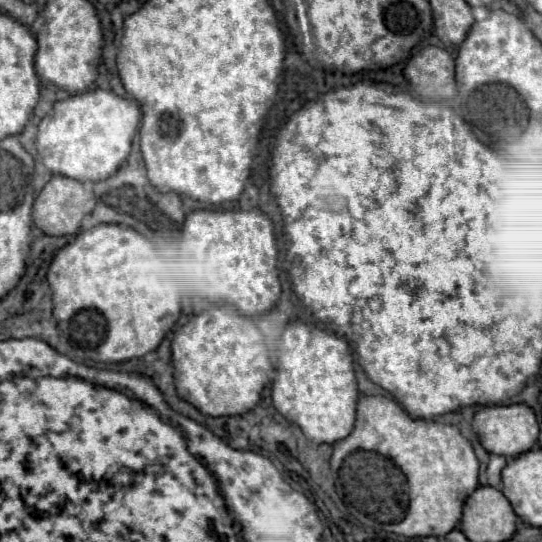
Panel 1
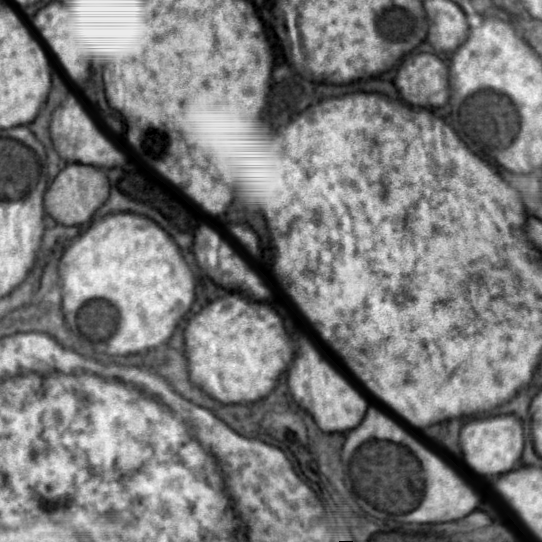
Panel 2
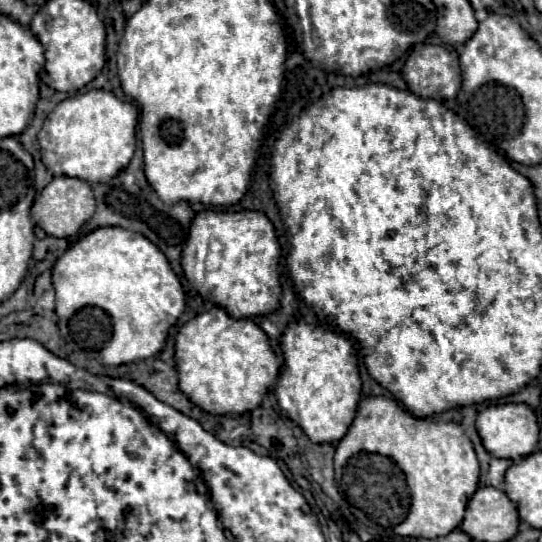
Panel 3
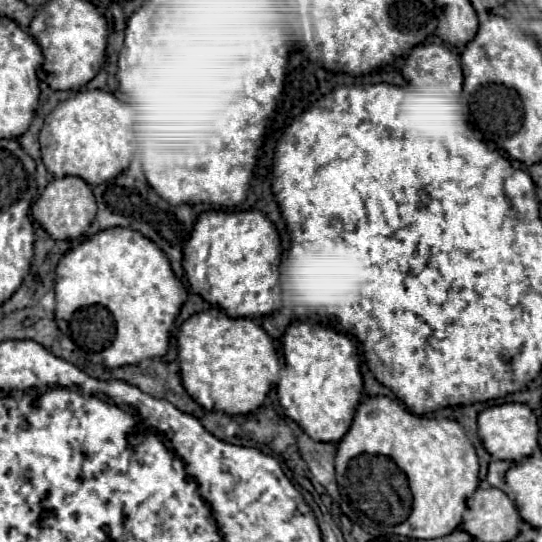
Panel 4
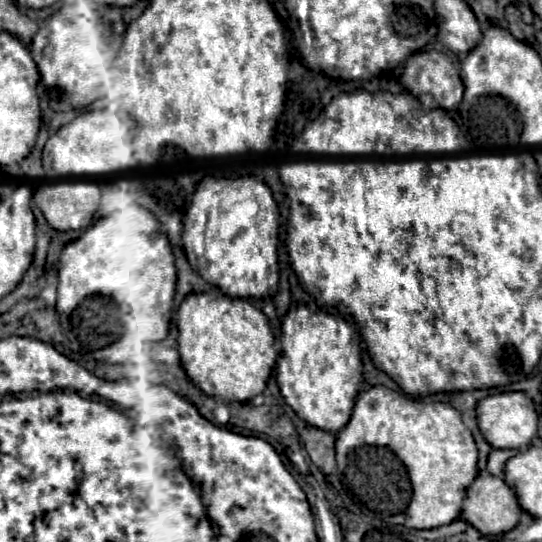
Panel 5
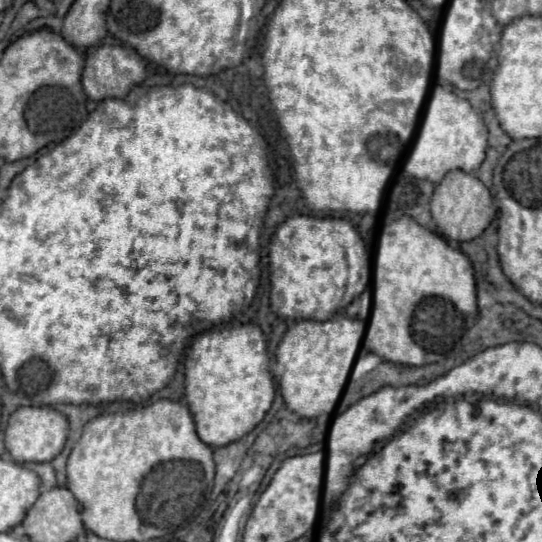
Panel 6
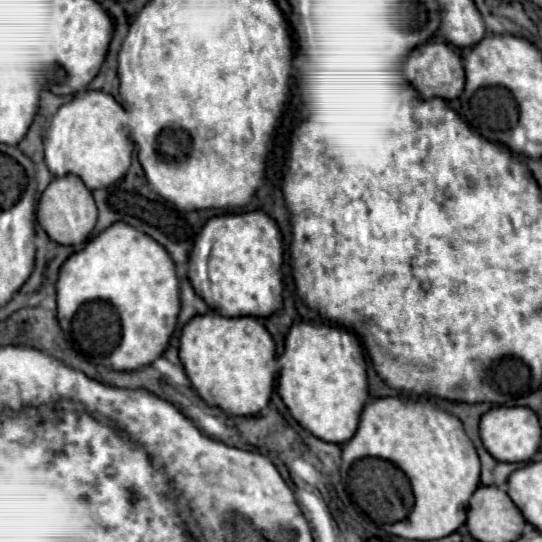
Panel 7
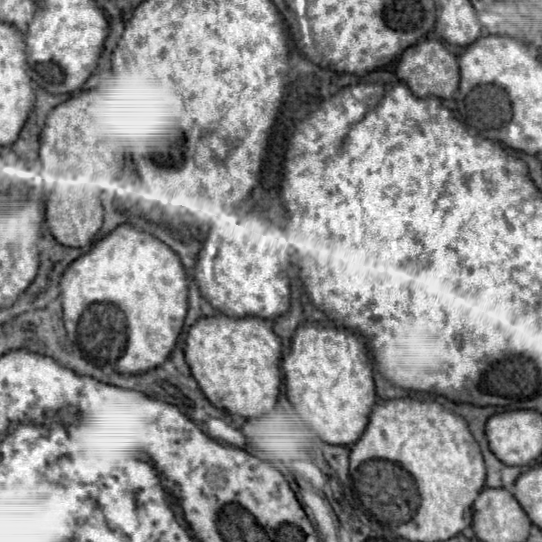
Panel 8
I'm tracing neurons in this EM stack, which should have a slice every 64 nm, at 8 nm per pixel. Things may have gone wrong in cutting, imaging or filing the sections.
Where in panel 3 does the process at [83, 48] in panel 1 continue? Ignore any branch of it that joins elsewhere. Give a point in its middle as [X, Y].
[74, 36]

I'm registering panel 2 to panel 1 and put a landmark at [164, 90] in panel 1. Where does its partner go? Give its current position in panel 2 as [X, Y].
[148, 105]

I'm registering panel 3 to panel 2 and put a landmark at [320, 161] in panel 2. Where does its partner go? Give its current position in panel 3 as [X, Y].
[331, 150]

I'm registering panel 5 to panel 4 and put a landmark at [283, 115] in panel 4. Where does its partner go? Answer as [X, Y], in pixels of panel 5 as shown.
[283, 131]

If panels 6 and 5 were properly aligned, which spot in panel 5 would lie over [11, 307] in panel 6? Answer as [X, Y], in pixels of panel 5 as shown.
[532, 289]

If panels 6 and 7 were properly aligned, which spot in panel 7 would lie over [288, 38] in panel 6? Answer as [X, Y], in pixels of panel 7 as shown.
[265, 34]

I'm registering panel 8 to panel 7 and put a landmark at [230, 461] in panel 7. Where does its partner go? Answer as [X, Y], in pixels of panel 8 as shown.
[236, 463]

